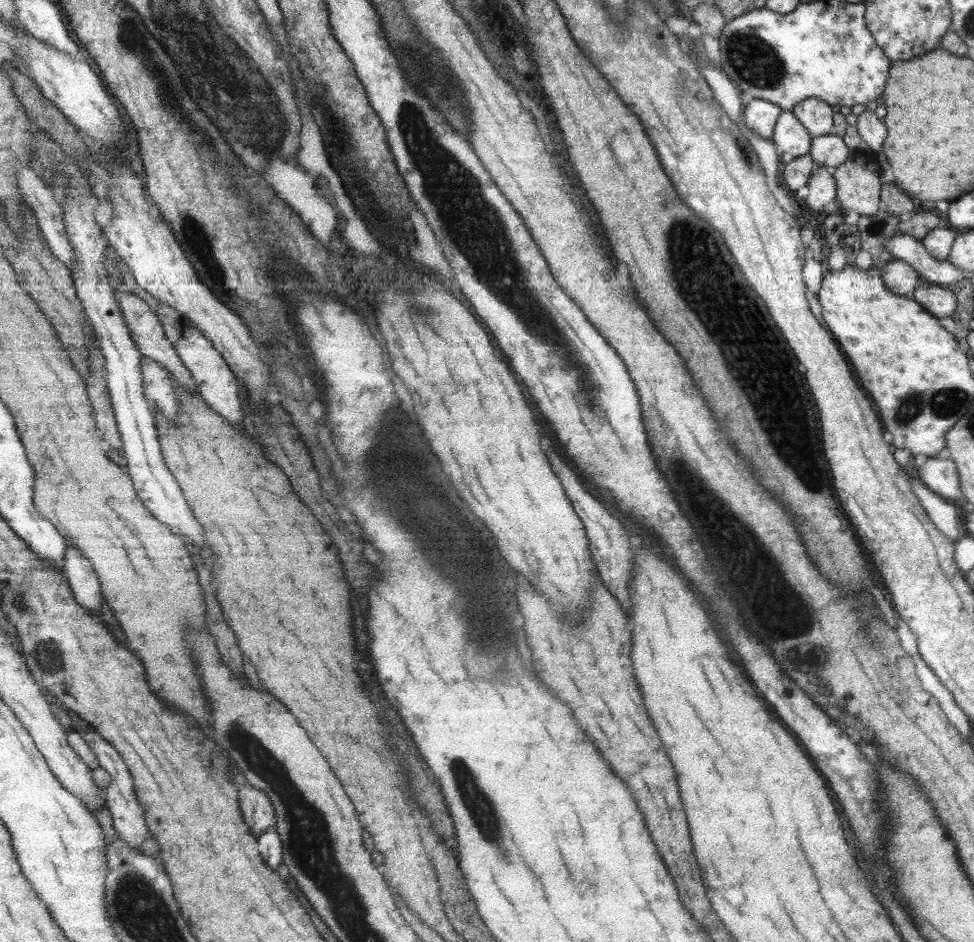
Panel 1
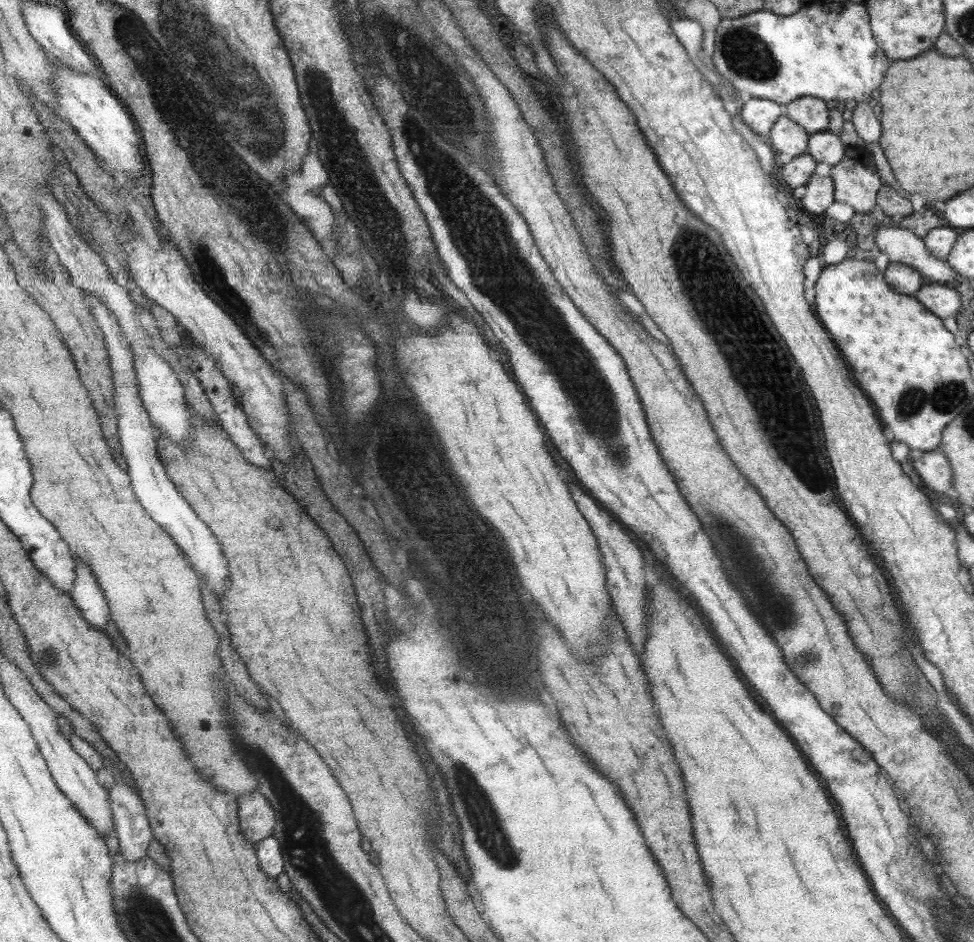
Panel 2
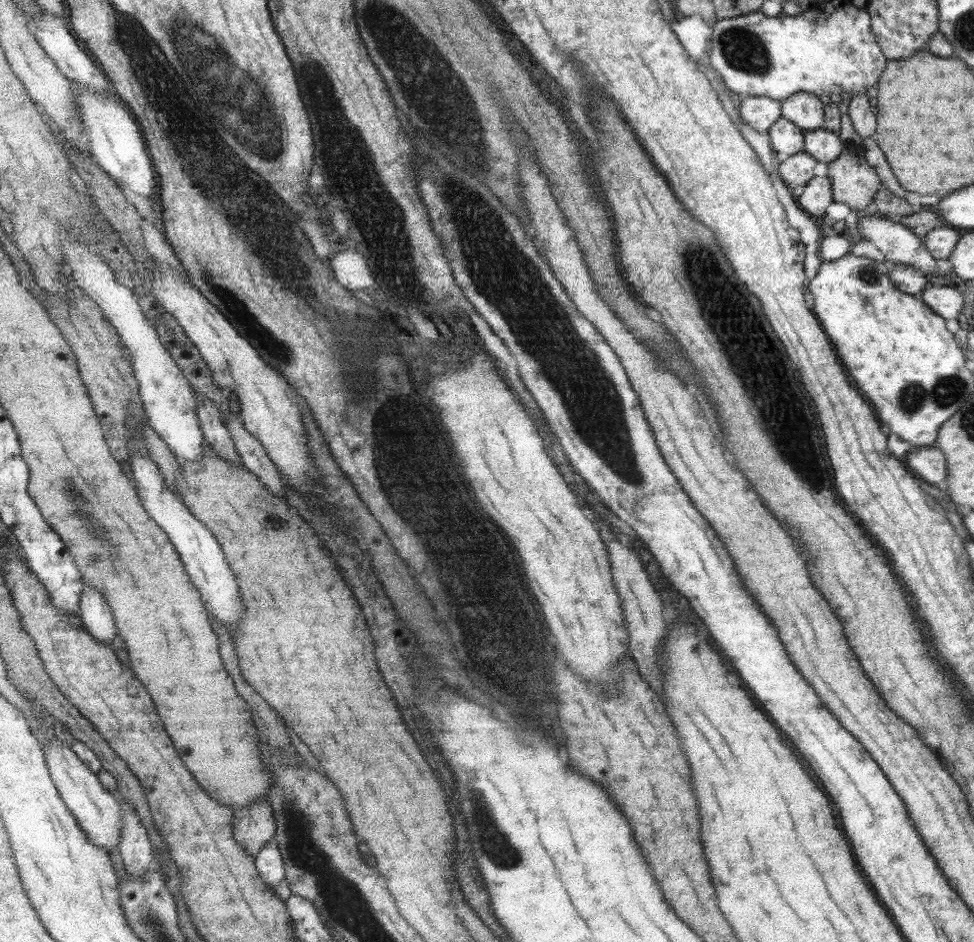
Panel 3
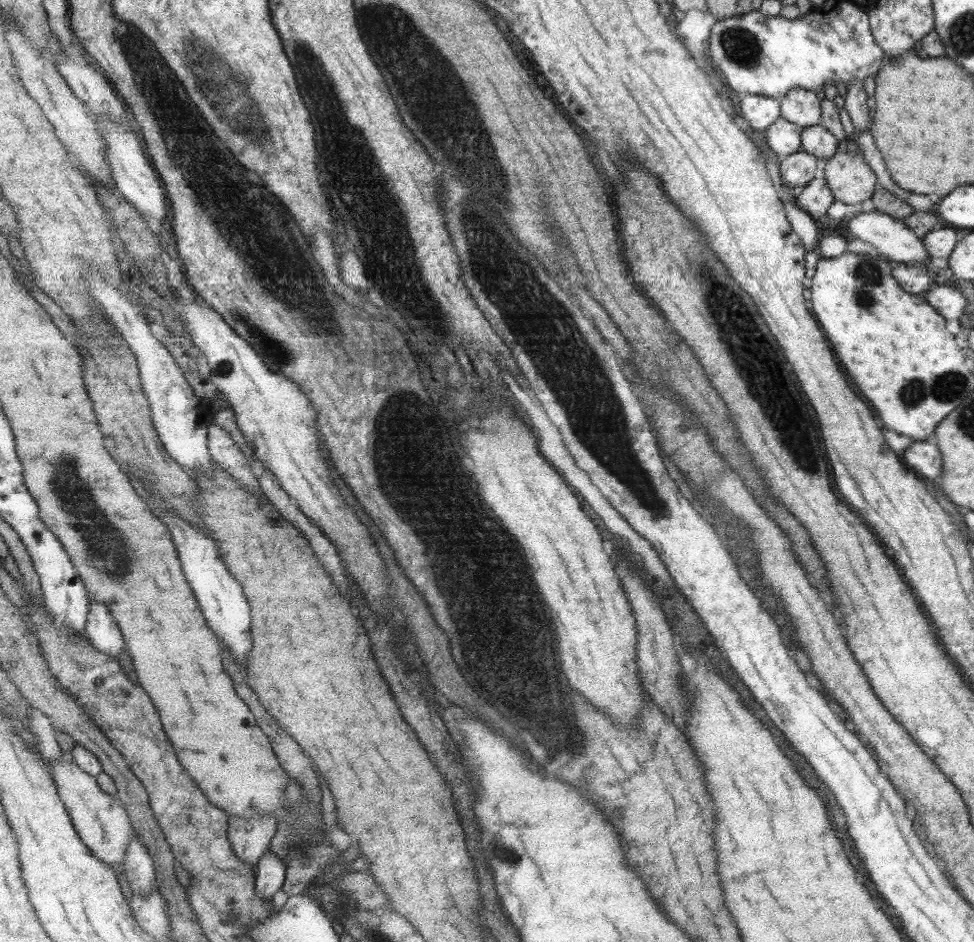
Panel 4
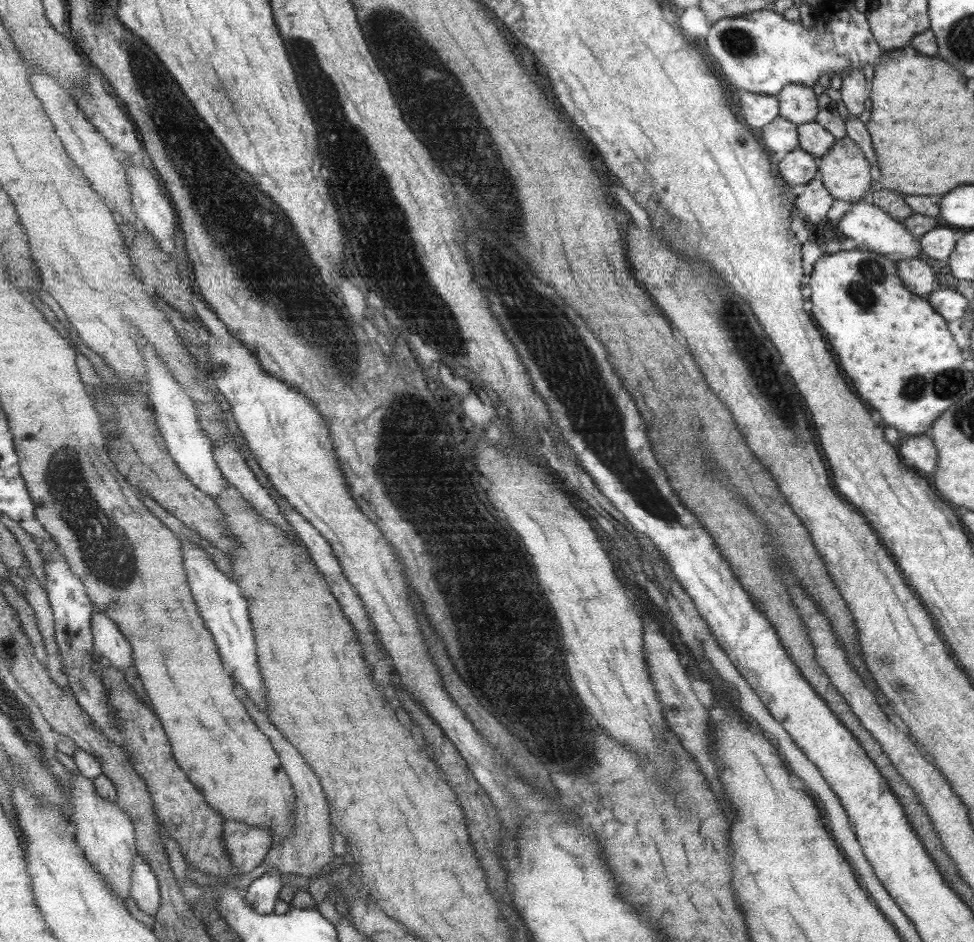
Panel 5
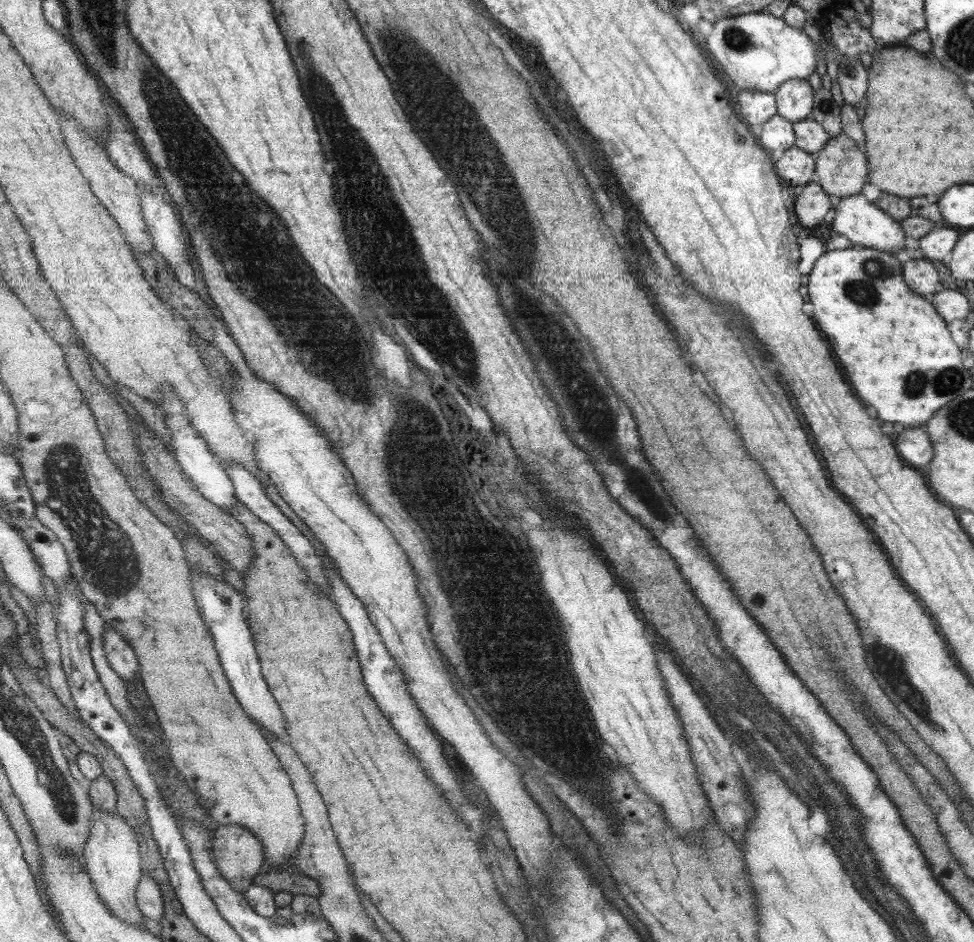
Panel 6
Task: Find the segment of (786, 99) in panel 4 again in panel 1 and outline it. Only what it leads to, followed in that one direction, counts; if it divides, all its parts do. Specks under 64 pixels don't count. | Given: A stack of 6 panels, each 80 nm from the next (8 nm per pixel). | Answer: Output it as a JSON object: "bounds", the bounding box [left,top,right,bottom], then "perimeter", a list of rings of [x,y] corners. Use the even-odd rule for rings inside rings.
{"bounds":[791,98,834,137],"perimeter":[[[811,98],[791,108],[793,116],[807,129],[810,137],[825,136],[833,132],[834,108],[825,101]]]}

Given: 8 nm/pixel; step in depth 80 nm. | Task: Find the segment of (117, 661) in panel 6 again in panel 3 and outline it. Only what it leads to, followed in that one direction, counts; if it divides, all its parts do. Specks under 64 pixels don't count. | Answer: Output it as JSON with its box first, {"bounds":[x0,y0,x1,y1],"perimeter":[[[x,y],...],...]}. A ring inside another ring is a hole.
{"bounds":[80,584,118,645],"perimeter":[[[85,584],[85,591],[81,595],[80,618],[85,626],[97,640],[111,645],[117,638],[118,629],[115,624],[115,616],[111,612],[111,606],[107,599],[97,589]]]}

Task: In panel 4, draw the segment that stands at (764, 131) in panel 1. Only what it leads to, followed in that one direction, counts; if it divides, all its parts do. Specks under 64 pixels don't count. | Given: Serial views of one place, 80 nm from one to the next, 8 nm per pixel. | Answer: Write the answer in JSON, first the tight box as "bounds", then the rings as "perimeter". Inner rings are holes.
{"bounds":[740,95,781,134],"perimeter":[[[745,95],[740,101],[741,121],[755,133],[762,134],[771,123],[781,116],[779,99],[765,96]]]}

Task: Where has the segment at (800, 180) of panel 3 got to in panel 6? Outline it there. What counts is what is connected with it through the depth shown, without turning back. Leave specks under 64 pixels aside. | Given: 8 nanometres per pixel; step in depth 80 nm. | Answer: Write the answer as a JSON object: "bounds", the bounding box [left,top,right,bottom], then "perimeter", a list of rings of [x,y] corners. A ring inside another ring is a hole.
{"bounds":[775,147,814,186],"perimeter":[[[791,147],[775,161],[778,175],[791,186],[805,186],[814,179],[814,158],[799,148]]]}

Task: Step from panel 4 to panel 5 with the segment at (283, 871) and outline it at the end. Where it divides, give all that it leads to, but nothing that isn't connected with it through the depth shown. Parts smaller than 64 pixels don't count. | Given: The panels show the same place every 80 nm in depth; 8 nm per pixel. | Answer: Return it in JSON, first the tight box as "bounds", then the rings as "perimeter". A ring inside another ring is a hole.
{"bounds":[244,868,281,914],"perimeter":[[[272,868],[261,878],[255,879],[244,892],[246,900],[255,909],[255,912],[273,914],[277,898],[280,898],[281,872],[278,868]]]}

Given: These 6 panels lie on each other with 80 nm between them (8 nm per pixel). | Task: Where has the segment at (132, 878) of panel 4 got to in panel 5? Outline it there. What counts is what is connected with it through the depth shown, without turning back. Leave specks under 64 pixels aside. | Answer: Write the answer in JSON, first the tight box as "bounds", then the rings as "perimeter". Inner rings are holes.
{"bounds":[132,854,162,915],"perimeter":[[[140,854],[134,864],[133,876],[132,898],[138,908],[147,915],[157,915],[162,905],[160,882],[155,871]]]}

